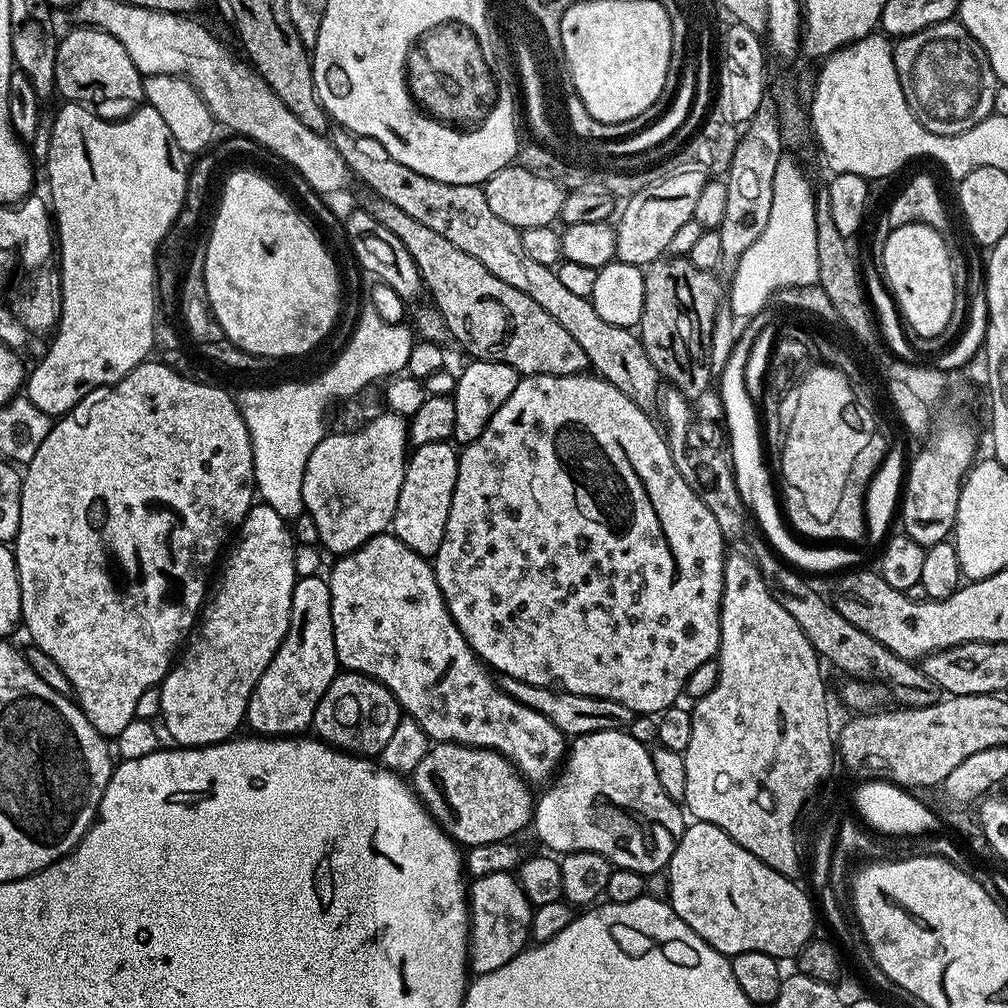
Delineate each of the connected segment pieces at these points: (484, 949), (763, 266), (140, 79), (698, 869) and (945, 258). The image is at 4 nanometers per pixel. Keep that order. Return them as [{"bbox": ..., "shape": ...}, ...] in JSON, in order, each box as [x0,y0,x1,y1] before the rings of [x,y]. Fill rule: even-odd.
[{"bbox":[468,873,533,976],"shape":[[[513,873],[486,874],[471,881],[468,890],[468,966],[476,976],[490,974],[490,970],[506,966],[510,958],[529,947],[533,911],[532,903],[526,898],[519,879]]]},{"bbox":[726,158,818,318],"shape":[[[788,158],[781,159],[778,170],[774,170],[774,206],[770,206],[770,218],[766,222],[766,230],[762,230],[758,242],[754,242],[754,246],[750,246],[750,250],[746,250],[746,254],[742,254],[742,258],[731,269],[732,272],[732,289],[727,289],[726,304],[727,307],[732,309],[732,313],[737,318],[753,318],[759,315],[760,312],[765,311],[769,306],[768,302],[775,297],[776,293],[780,292],[783,288],[792,287],[810,287],[815,285],[818,281],[818,234],[816,233],[816,223],[814,222],[814,214],[816,213],[816,193],[814,191],[814,184],[808,181],[808,176],[795,164],[794,161]]]},{"bbox":[54,26,144,120],"shape":[[[75,26],[68,33],[59,37],[54,58],[54,78],[56,79],[56,92],[64,95],[63,99],[75,102],[93,109],[104,120],[122,120],[141,107],[144,100],[144,77],[130,62],[130,54],[126,54],[126,46],[118,42],[110,34],[97,28]]]},{"bbox":[666,820,818,962],"shape":[[[696,820],[695,822],[689,823],[687,827],[685,827],[684,833],[682,834],[682,838],[678,842],[678,846],[674,850],[674,854],[670,858],[670,862],[668,863],[668,867],[666,869],[666,877],[668,876],[668,893],[666,893],[666,899],[669,904],[671,904],[672,909],[674,910],[674,914],[678,914],[678,918],[682,918],[682,922],[686,922],[686,926],[690,926],[690,930],[694,930],[694,934],[698,934],[698,938],[702,938],[706,943],[708,943],[711,948],[714,950],[718,950],[723,956],[726,957],[733,957],[737,956],[738,954],[746,954],[747,952],[757,952],[758,954],[770,954],[773,956],[775,960],[778,962],[785,962],[784,960],[788,960],[791,958],[799,957],[800,952],[806,945],[808,944],[808,941],[813,939],[814,933],[812,932],[816,928],[816,914],[818,918],[818,912],[815,908],[812,909],[812,900],[810,897],[807,896],[804,892],[796,892],[796,882],[788,876],[783,876],[782,874],[778,874],[778,870],[774,870],[770,866],[766,866],[766,862],[762,862],[758,858],[754,858],[754,854],[750,854],[750,850],[746,850],[742,846],[738,846],[738,842],[734,842],[734,838],[730,838],[730,834],[726,834],[722,829],[720,829],[718,826],[714,826],[713,824],[707,824],[706,822],[702,822],[701,820]]]},{"bbox":[878,224,958,341],"shape":[[[925,224],[898,226],[889,233],[884,240],[884,253],[878,256],[887,289],[911,335],[935,341],[935,336],[948,332],[950,314],[958,306],[958,289],[950,270],[950,245],[944,241],[947,240],[945,233]]]}]

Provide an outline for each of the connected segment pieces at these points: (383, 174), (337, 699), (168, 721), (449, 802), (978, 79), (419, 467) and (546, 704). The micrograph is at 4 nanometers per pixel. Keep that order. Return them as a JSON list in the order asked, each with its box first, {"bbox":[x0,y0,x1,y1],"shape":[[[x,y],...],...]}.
[{"bbox":[330,126,662,397],"shape":[[[336,126],[331,129],[330,139],[334,150],[342,154],[346,166],[357,181],[361,180],[372,196],[386,198],[398,210],[406,210],[410,218],[422,222],[422,226],[430,226],[458,246],[458,250],[466,250],[473,258],[478,258],[494,278],[514,286],[514,290],[522,290],[522,294],[530,294],[546,314],[551,314],[566,330],[570,330],[574,342],[586,350],[586,358],[594,369],[595,375],[618,386],[627,396],[655,397],[662,388],[662,377],[656,367],[648,361],[639,335],[633,329],[610,326],[604,321],[598,310],[594,310],[591,299],[587,296],[570,294],[566,286],[558,278],[555,268],[542,266],[542,262],[534,262],[530,254],[522,246],[521,229],[510,226],[510,222],[502,222],[486,203],[486,194],[479,184],[447,184],[434,182],[434,178],[426,178],[426,174],[418,174],[410,170],[410,166],[402,166],[402,162],[394,162],[394,158],[384,155],[382,142],[374,142],[374,138],[359,136],[353,132]]]},{"bbox":[311,670,401,758],"shape":[[[344,670],[337,673],[326,694],[322,694],[318,710],[314,710],[311,731],[325,744],[330,744],[341,752],[376,758],[386,742],[390,742],[394,735],[394,726],[398,726],[401,715],[401,706],[394,694],[390,694],[390,690],[366,675]]]},{"bbox":[158,502,298,748],"shape":[[[256,502],[253,503],[252,508],[246,514],[244,523],[239,525],[238,533],[239,532],[240,537],[237,538],[236,545],[233,546],[232,553],[229,554],[228,561],[224,564],[224,577],[221,578],[220,585],[218,585],[217,588],[215,585],[214,591],[211,593],[210,599],[203,609],[202,619],[198,624],[198,631],[187,641],[186,647],[183,649],[178,662],[173,663],[172,669],[168,672],[168,675],[165,676],[158,685],[160,690],[159,719],[161,721],[164,720],[165,730],[176,739],[173,741],[175,741],[177,745],[186,748],[204,748],[208,744],[221,744],[223,740],[237,735],[236,727],[238,727],[239,724],[243,725],[248,715],[250,694],[254,690],[254,686],[258,686],[258,678],[262,678],[266,666],[270,666],[270,658],[274,658],[278,646],[282,646],[282,638],[286,638],[286,630],[290,626],[290,606],[292,605],[294,586],[298,579],[296,571],[294,570],[294,554],[296,553],[298,545],[293,537],[289,521],[284,520],[282,514],[277,514],[272,507],[266,506],[262,502]]]},{"bbox":[410,742,534,848],"shape":[[[436,742],[431,745],[426,754],[426,758],[422,758],[422,762],[418,762],[418,766],[410,774],[410,783],[417,796],[423,802],[425,809],[432,819],[437,820],[447,836],[452,837],[455,843],[461,846],[473,848],[474,846],[482,846],[486,842],[502,842],[503,840],[512,840],[515,832],[520,832],[524,827],[531,825],[534,820],[534,792],[530,789],[529,781],[525,780],[509,760],[502,754],[498,754],[495,748],[471,748],[465,744],[449,744],[447,742]]]},{"bbox":[892,19,998,136],"shape":[[[959,19],[938,22],[909,36],[899,37],[892,49],[892,57],[910,110],[916,115],[918,122],[926,126],[926,130],[943,136],[962,134],[962,130],[970,130],[970,126],[978,126],[978,122],[993,115],[994,90],[998,83],[996,75],[982,46],[978,46],[974,37],[961,26]]]},{"bbox":[391,443,458,557],"shape":[[[451,443],[422,444],[409,455],[391,531],[420,556],[435,557],[438,546],[442,546],[442,534],[446,534],[446,518],[450,514],[450,498],[454,498],[457,478],[458,452]]]},{"bbox":[498,676,634,738],"shape":[[[500,676],[498,680],[500,689],[510,698],[522,702],[522,706],[530,706],[530,710],[538,710],[542,718],[554,722],[558,730],[566,738],[598,734],[602,730],[628,730],[634,719],[634,714],[622,702],[614,702],[614,698],[594,698],[590,694],[570,694],[560,688],[547,688],[546,686],[530,686],[530,682],[522,682],[518,678]]]}]

